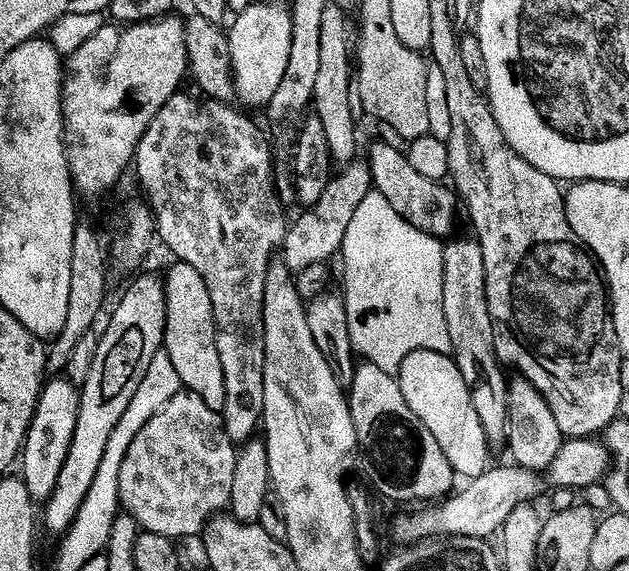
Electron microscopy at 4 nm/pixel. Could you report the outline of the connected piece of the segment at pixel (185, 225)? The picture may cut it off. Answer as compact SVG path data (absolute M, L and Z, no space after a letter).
M177 91L148 124L136 148L134 170L148 188L147 200L156 219L155 236L164 240L175 260L190 263L190 267L202 275L206 291L210 291L218 360L222 363L222 383L226 383L224 426L233 443L243 443L257 432L262 421L262 291L266 287L266 267L284 239L286 209L276 196L273 146L269 138L268 141L264 138L263 131L250 118L231 109L231 104L219 99L191 97L184 92Z

